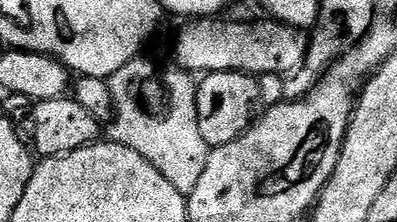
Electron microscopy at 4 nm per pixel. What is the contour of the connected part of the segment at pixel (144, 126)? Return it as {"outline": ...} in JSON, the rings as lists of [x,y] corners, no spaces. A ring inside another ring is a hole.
{"outline":[[[137,58],[126,62],[122,70],[115,72],[107,81],[112,92],[115,111],[112,114],[106,132],[110,135],[111,143],[121,144],[130,150],[142,154],[174,190],[178,190],[184,197],[188,197],[198,186],[202,178],[202,170],[206,170],[209,146],[202,139],[202,133],[198,131],[198,102],[196,101],[197,77],[190,72],[171,70],[162,76],[163,88],[166,93],[166,107],[164,116],[150,114],[149,109],[135,95],[128,93],[128,80],[143,82],[153,79],[157,75],[156,68],[145,58]],[[152,115],[152,116],[148,116]]]}

